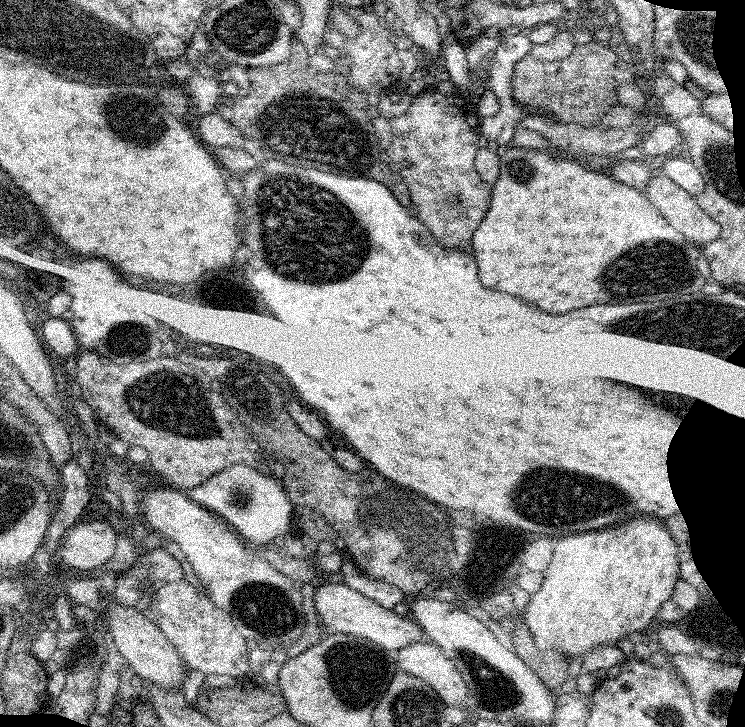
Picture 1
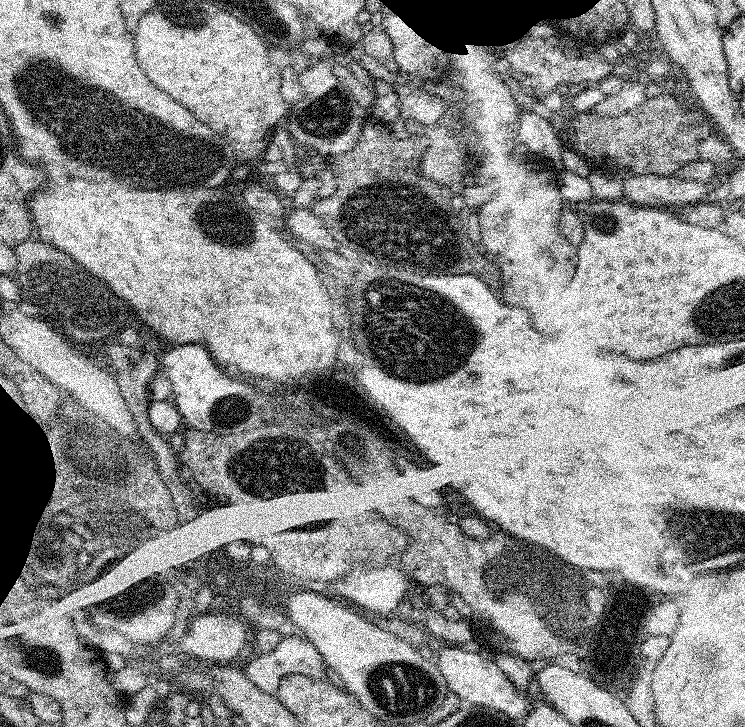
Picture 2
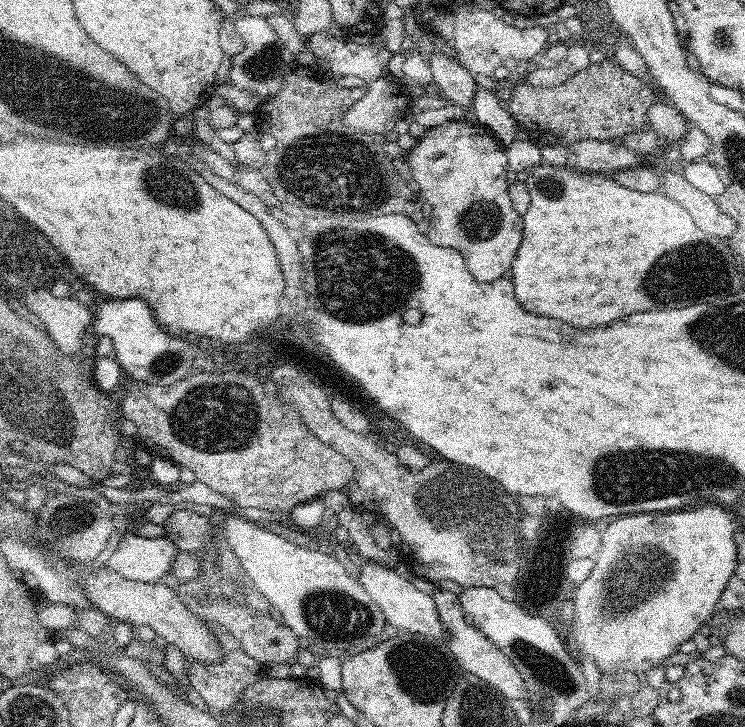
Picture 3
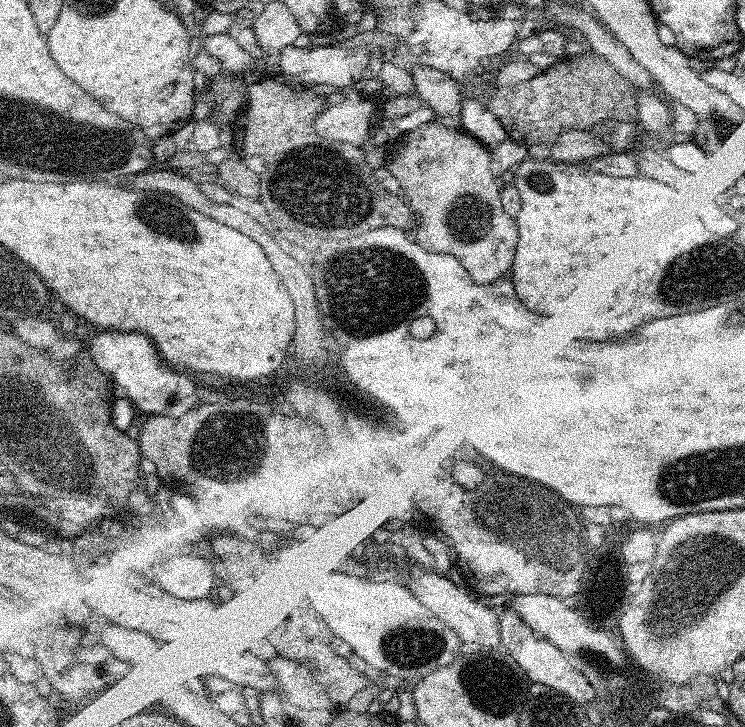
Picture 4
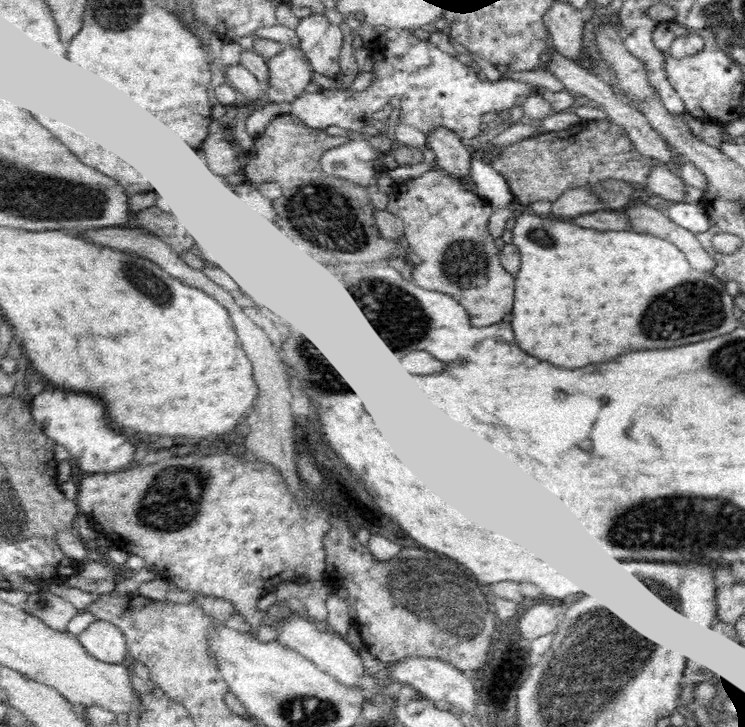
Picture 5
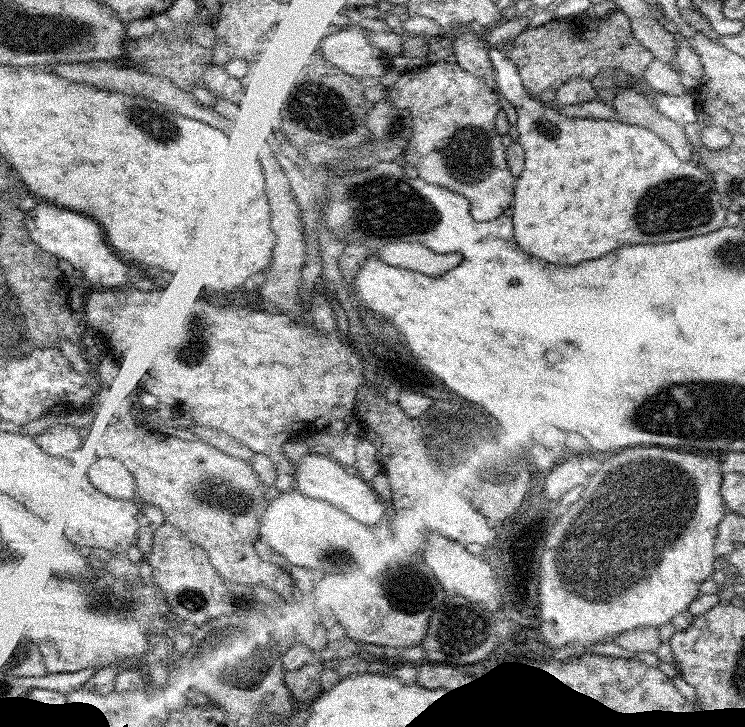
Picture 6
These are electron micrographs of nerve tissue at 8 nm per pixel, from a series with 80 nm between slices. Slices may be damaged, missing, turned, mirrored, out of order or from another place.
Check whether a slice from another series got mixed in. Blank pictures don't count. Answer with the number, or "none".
none

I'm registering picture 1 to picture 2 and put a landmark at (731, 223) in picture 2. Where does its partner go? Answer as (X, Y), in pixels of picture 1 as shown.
(649, 181)

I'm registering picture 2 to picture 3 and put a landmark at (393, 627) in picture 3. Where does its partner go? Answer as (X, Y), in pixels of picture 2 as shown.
(460, 699)

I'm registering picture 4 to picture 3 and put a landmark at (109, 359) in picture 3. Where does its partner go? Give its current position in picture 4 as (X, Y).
(119, 398)

